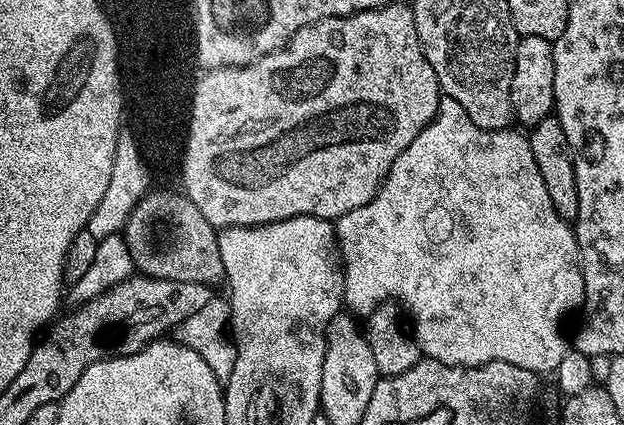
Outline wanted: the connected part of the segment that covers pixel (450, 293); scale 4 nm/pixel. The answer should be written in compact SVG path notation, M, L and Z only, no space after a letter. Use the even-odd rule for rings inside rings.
M446 96L440 97L435 118L413 140L413 144L409 144L409 148L405 148L405 152L401 152L401 156L397 156L397 160L393 160L393 168L387 173L386 180L373 196L373 200L361 208L353 208L353 212L345 212L345 216L334 219L335 240L343 268L343 300L346 309L352 315L372 314L383 302L394 300L406 313L407 310L411 313L412 327L410 326L410 329L413 331L415 341L419 344L420 351L426 357L450 366L480 366L486 362L504 362L513 364L517 368L532 370L534 374L540 376L554 375L561 360L565 360L569 349L568 335L567 338L563 335L563 322L568 315L561 310L561 306L565 306L565 304L557 302L559 310L523 310L521 304L525 300L523 300L521 288L523 288L523 284L527 284L529 290L537 290L537 286L539 286L539 292L541 292L539 296L547 298L545 292L549 288L565 288L567 278L569 278L573 284L567 286L567 288L571 288L571 294L567 294L567 298L571 298L571 296L583 298L585 284L583 283L581 264L573 264L573 260L553 260L551 258L551 256L557 256L555 250L559 250L559 248L567 250L567 246L569 246L569 250L571 250L571 245L575 242L575 231L572 223L557 216L557 208L553 208L553 200L549 200L549 192L545 189L545 180L541 180L541 172L537 169L537 160L533 160L533 148L530 141L524 135L522 138L518 132L520 133L515 128L505 130L481 128L477 124L473 124L473 120L469 120L465 108L461 108L461 104L457 104L457 100ZM553 272L557 276L561 276L561 280L555 286L553 286L553 282L549 282L549 276Z

